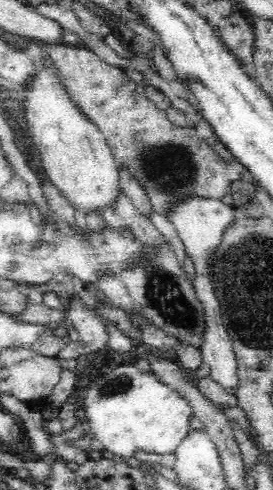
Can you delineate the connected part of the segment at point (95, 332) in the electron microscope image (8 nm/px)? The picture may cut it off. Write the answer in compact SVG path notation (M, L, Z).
M75 299L71 301L67 312L70 324L78 330L79 341L90 352L96 352L107 343L103 325L89 311L86 311Z

